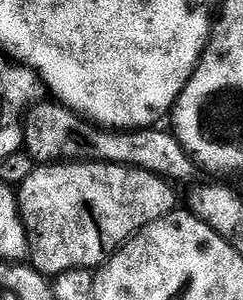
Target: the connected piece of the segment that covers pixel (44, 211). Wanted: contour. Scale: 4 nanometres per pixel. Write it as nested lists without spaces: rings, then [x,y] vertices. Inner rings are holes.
[[[78,161],[75,163],[37,166],[32,170],[34,171],[23,181],[20,189],[18,188],[16,193],[16,198],[18,200],[18,212],[28,238],[28,251],[40,251],[40,249],[36,247],[36,243],[38,243],[36,227],[98,227],[98,229],[100,229],[100,227],[137,227],[139,231],[142,231],[149,224],[154,224],[160,219],[164,219],[172,215],[178,207],[178,204],[176,204],[176,193],[172,189],[174,187],[165,178],[140,168],[112,165],[109,163]]]

